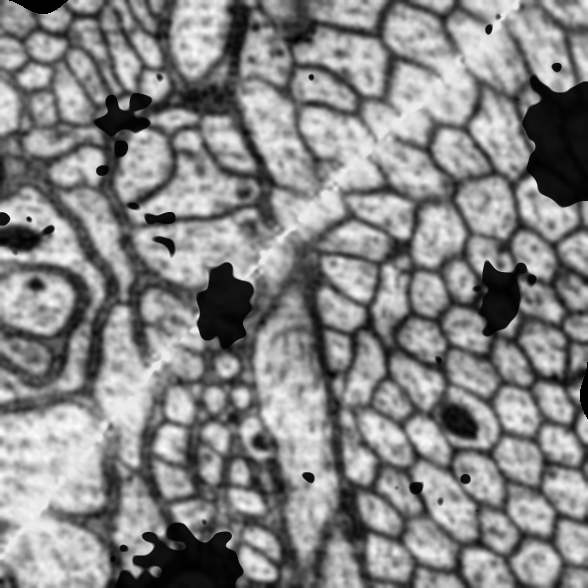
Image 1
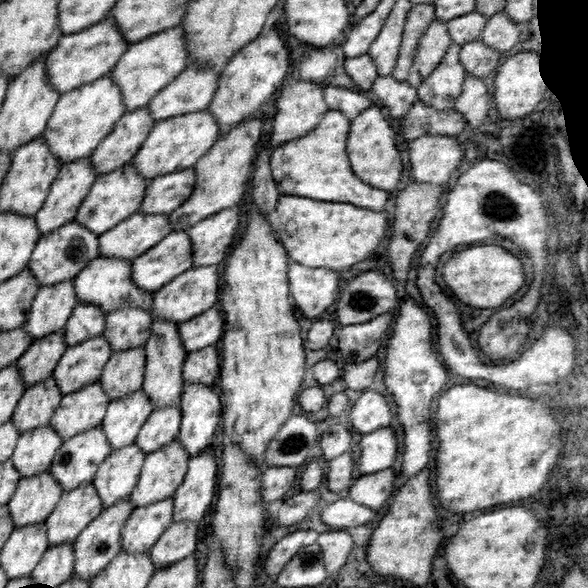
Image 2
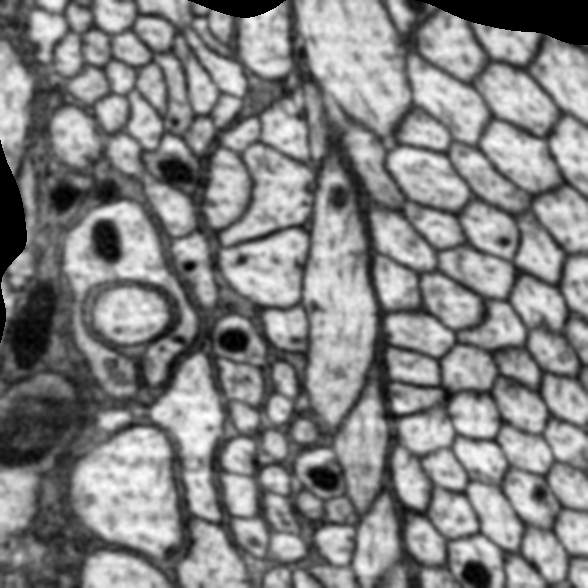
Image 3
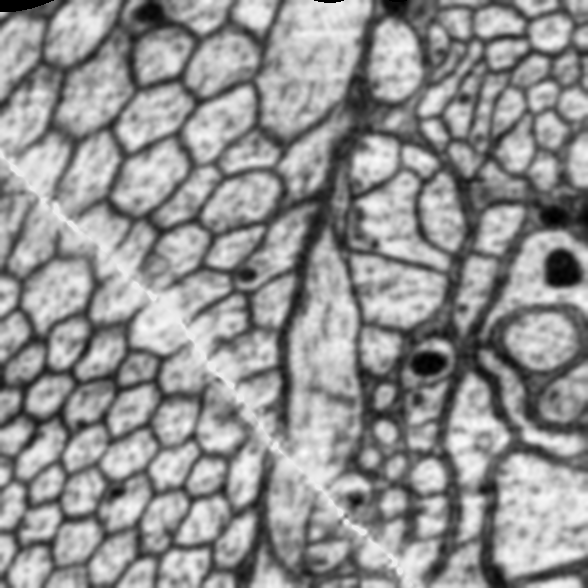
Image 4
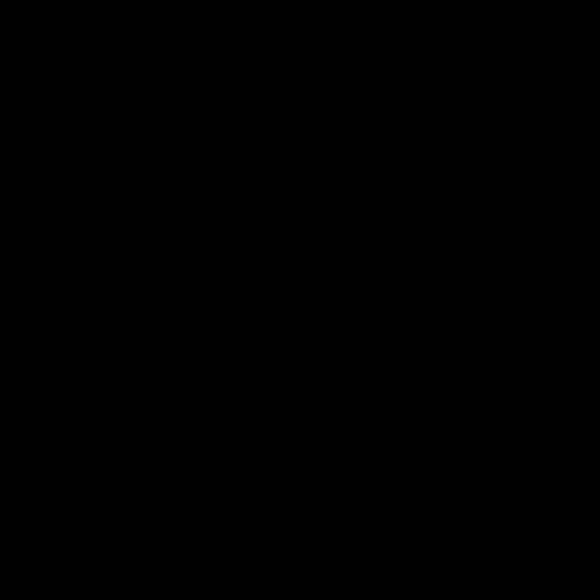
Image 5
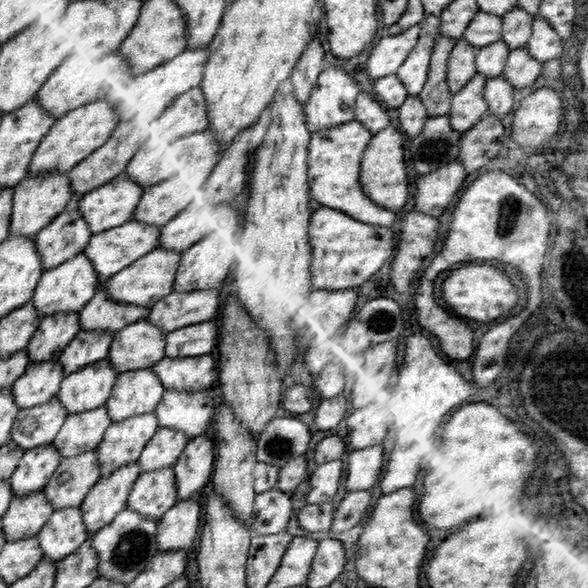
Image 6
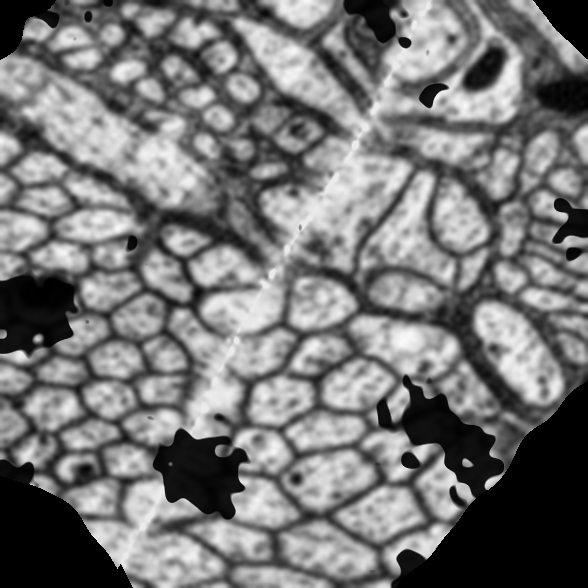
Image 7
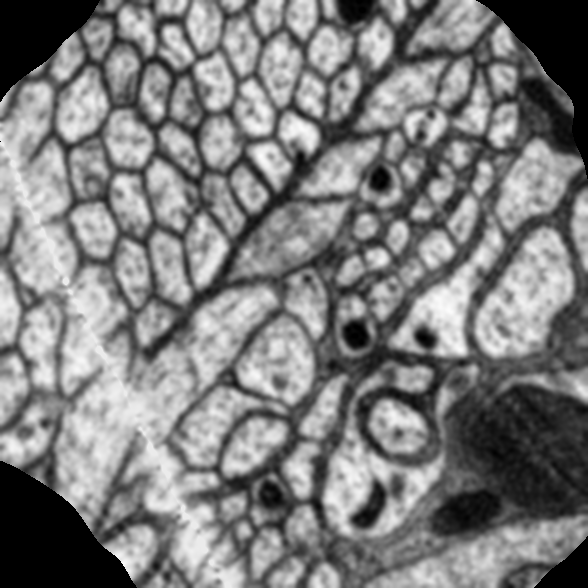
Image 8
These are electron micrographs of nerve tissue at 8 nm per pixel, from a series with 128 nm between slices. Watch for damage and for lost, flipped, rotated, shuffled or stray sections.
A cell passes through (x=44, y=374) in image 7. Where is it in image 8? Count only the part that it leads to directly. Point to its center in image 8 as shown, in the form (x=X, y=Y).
(x=203, y=19)

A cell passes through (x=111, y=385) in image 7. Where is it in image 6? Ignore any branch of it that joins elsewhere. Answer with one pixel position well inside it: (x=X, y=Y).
(x=38, y=383)

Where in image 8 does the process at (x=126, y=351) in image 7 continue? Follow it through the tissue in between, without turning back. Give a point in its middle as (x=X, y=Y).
(x=215, y=83)

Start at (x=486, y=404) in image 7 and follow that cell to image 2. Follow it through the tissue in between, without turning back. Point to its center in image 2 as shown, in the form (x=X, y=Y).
(x=253, y=74)

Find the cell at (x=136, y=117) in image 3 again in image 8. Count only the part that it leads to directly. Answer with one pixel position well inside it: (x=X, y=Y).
(x=266, y=546)

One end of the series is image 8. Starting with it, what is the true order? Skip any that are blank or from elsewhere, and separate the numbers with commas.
8, 6, 3, 4, 2, 1, 7

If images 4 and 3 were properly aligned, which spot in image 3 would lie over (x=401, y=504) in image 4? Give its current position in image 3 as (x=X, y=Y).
(x=258, y=478)

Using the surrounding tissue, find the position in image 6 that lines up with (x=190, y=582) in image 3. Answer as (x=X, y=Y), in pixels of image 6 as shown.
(x=424, y=549)

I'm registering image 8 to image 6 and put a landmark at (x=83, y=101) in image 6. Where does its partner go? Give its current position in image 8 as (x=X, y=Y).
(x=17, y=310)

